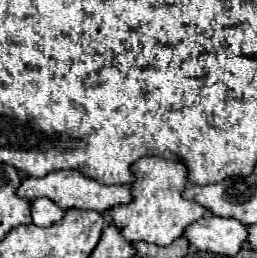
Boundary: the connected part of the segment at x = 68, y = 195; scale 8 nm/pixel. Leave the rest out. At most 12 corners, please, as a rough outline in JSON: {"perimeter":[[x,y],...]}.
{"perimeter":[[77,170],[27,176],[21,198],[63,210],[109,212],[133,202],[131,186],[107,186]]}

